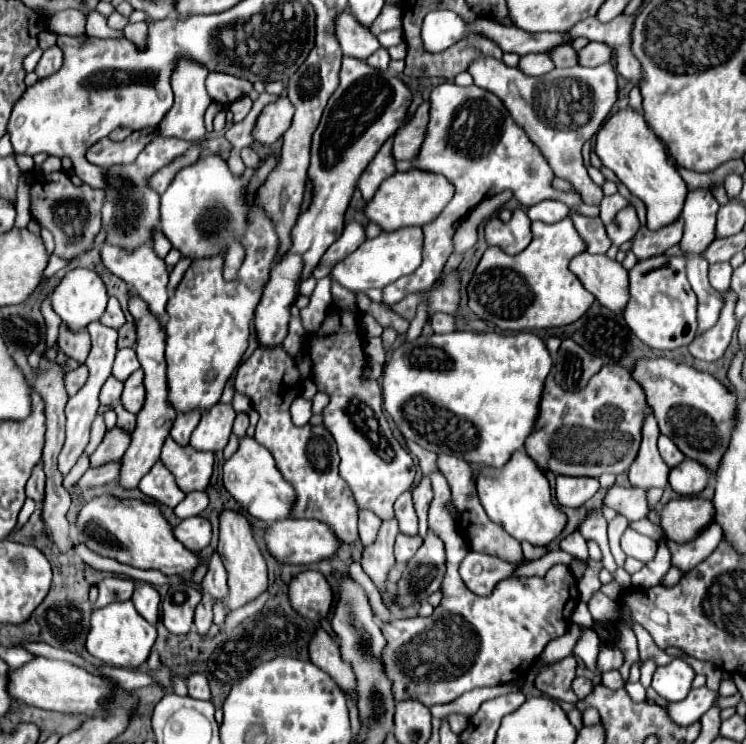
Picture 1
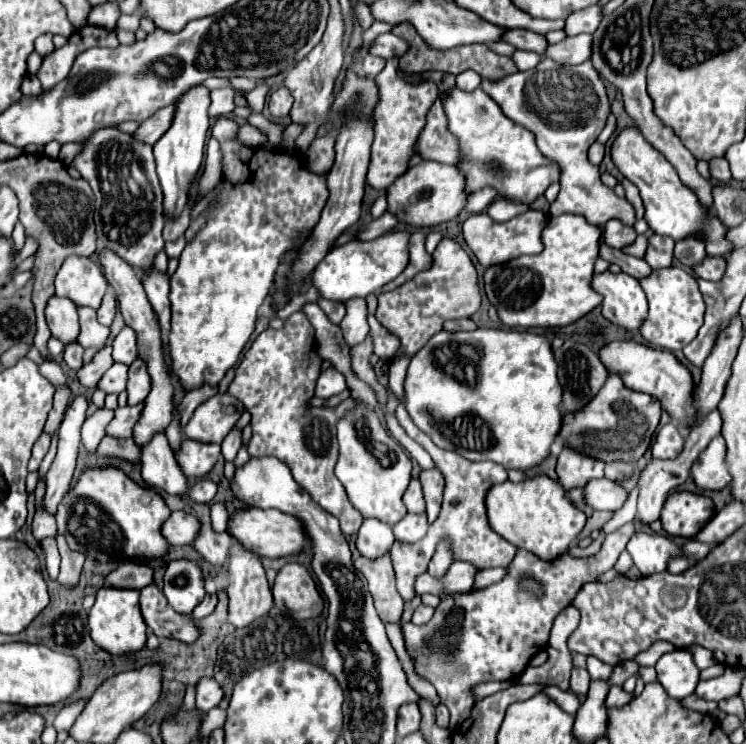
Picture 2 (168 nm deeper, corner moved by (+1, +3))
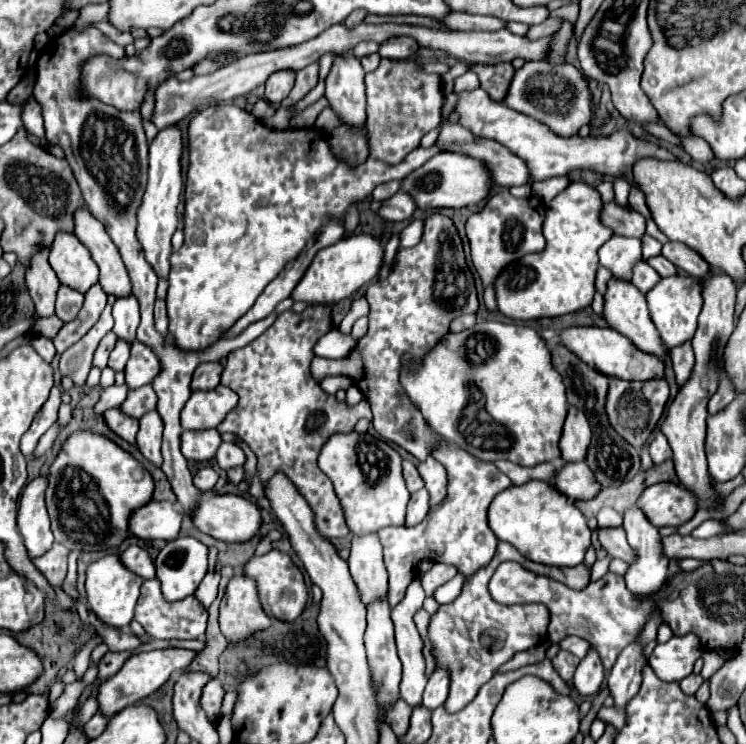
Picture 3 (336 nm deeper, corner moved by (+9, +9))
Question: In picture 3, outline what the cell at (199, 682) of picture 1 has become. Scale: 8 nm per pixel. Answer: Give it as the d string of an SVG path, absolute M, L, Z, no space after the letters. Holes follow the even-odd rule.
M212 679L202 693L200 705L208 715L208 721L214 721L214 727L218 727L218 721L222 719L222 699L224 699L224 689L218 679Z

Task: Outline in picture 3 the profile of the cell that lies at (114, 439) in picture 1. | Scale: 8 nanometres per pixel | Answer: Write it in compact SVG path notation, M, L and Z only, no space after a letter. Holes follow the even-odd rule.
M144 385L144 387L130 391L126 401L120 405L120 409L130 417L140 419L144 413L156 409L156 403L158 403L158 397L156 397L152 385Z

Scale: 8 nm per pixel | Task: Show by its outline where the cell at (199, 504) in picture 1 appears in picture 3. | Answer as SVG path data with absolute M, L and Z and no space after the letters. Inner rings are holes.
M202 467L196 475L194 475L194 485L200 489L200 491L212 491L214 485L218 481L218 473L210 467Z

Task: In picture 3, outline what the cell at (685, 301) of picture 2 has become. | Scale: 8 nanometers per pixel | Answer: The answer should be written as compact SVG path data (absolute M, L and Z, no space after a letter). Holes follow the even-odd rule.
M686 275L660 279L660 283L648 291L646 301L648 301L654 325L660 333L662 341L666 345L670 345L670 349L676 345L682 345L686 341L692 341L696 325L698 325L696 321L698 321L698 315L702 309L702 287L698 281L694 281L692 277L686 277Z

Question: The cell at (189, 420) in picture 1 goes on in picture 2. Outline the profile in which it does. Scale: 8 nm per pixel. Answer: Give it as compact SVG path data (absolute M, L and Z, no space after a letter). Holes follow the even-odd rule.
M200 387L200 389L194 389L194 391L188 391L184 395L184 399L180 401L180 405L176 407L178 411L178 417L180 417L180 427L186 427L186 423L190 421L194 409L198 405L202 405L206 399L210 399L212 395L216 395L216 389L212 387Z

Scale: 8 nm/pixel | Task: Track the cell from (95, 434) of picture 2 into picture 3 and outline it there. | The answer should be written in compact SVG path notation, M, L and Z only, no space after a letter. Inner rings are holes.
M126 383L124 385L110 385L108 389L104 389L102 391L102 397L100 397L98 405L96 405L96 413L104 413L110 407L120 407L122 401L126 399L128 391L130 389L128 389Z

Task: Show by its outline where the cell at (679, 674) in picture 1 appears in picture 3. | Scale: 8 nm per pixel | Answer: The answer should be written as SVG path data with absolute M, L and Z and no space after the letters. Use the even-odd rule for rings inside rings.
M694 633L672 637L666 643L658 643L648 657L648 665L662 681L682 681L692 673L694 661L704 653L702 643Z

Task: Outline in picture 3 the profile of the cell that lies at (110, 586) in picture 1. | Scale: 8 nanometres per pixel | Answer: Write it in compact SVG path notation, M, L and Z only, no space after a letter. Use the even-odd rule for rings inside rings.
M132 545L132 547L128 547L120 555L120 559L122 559L122 563L128 569L136 571L142 579L152 579L155 577L155 565L152 563L152 559L150 559L150 555L148 555L146 549L142 549L138 545Z

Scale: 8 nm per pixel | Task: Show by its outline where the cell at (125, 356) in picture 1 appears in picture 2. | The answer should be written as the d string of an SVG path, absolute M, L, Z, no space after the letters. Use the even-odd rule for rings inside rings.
M124 327L118 333L118 337L114 339L112 349L114 349L112 351L112 359L116 363L126 363L126 365L134 363L134 359L138 357L136 355L136 333L130 327Z

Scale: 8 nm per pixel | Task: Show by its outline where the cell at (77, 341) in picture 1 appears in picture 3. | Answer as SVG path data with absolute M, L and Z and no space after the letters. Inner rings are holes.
M38 245L30 265L26 267L26 283L36 305L36 313L40 317L54 315L54 301L60 281L48 263L48 249L44 249L44 245Z

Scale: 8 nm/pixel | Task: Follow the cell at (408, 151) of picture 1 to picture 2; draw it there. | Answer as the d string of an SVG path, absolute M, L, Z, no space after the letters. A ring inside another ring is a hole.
M436 99L434 107L430 107L430 115L426 115L426 127L420 131L414 143L416 155L422 159L456 165L460 161L460 151L456 139L446 129L446 115L442 111L442 101Z

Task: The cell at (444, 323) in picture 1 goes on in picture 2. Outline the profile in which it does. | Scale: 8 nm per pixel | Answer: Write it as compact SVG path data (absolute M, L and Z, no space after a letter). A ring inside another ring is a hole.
M454 319L454 321L446 321L444 329L446 331L472 331L476 329L476 323L472 319Z

